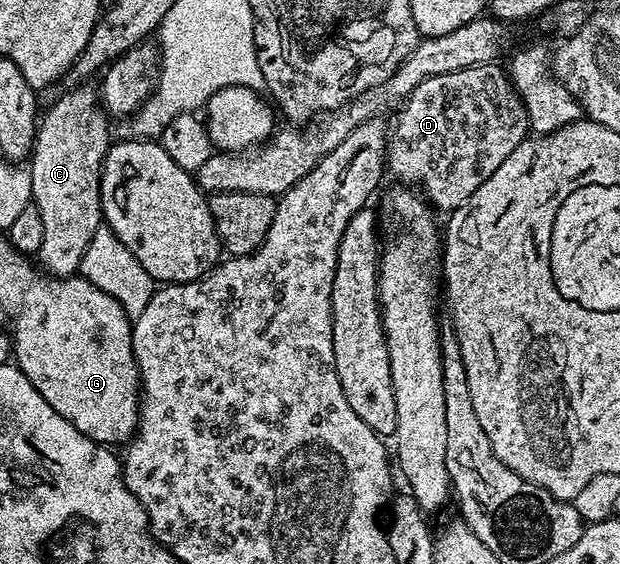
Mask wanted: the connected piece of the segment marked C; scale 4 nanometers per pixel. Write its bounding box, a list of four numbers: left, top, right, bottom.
[28,85,112,277]

